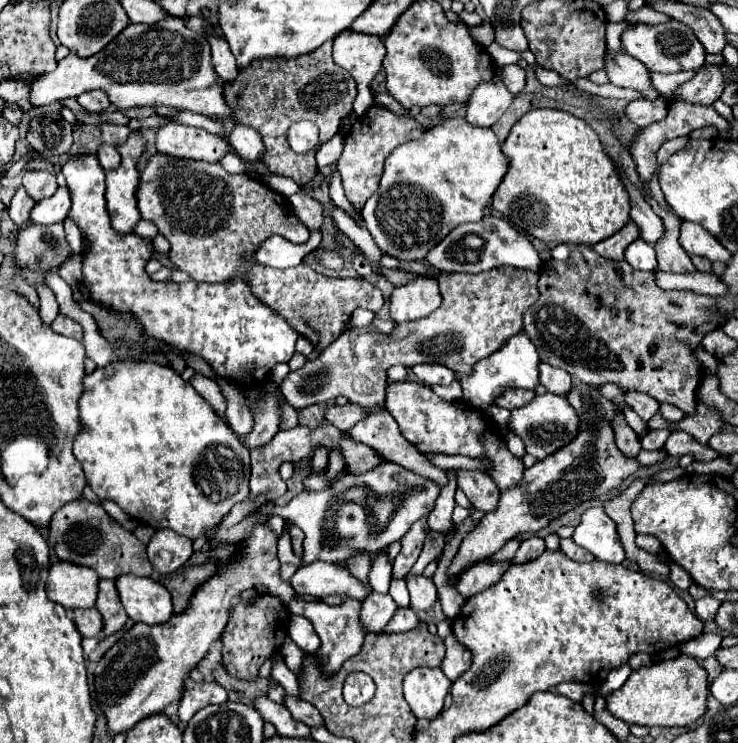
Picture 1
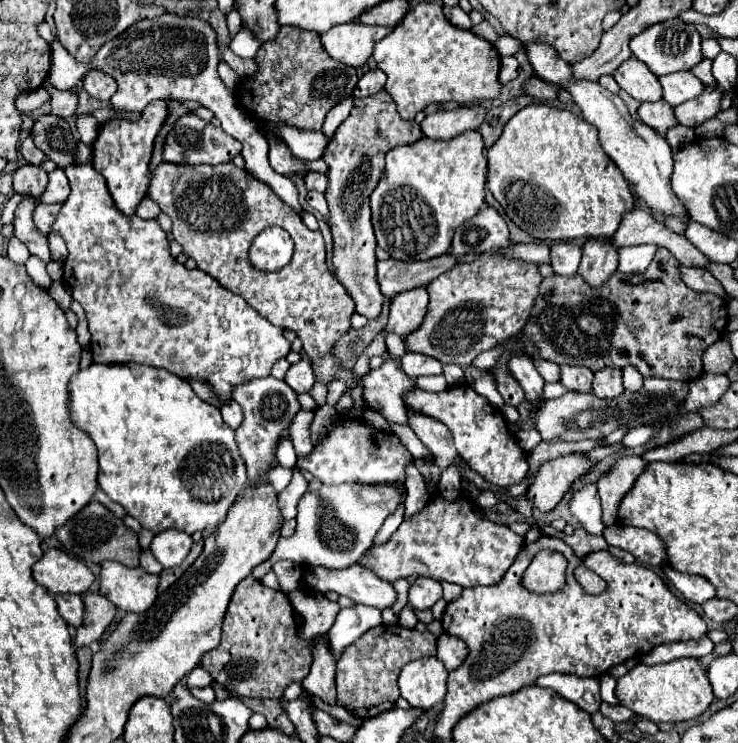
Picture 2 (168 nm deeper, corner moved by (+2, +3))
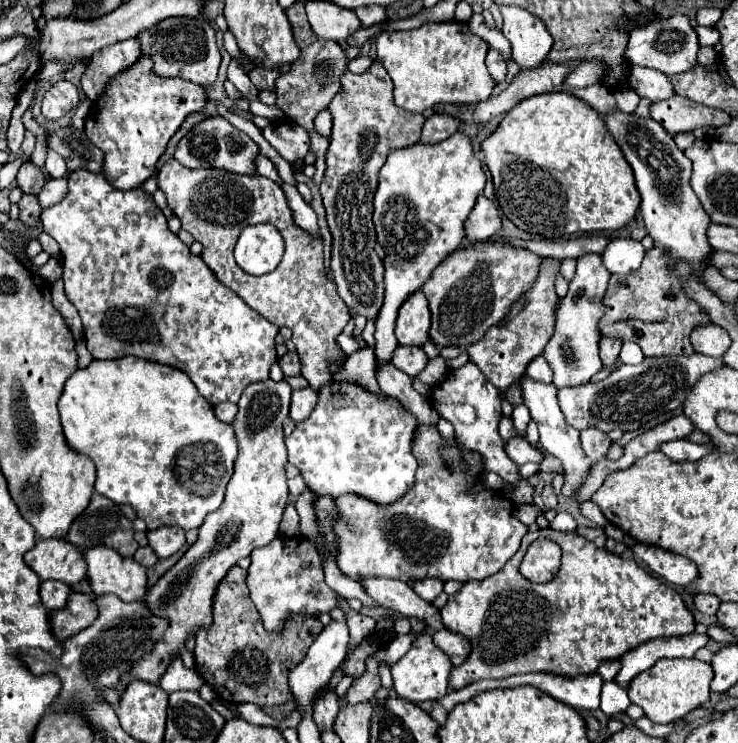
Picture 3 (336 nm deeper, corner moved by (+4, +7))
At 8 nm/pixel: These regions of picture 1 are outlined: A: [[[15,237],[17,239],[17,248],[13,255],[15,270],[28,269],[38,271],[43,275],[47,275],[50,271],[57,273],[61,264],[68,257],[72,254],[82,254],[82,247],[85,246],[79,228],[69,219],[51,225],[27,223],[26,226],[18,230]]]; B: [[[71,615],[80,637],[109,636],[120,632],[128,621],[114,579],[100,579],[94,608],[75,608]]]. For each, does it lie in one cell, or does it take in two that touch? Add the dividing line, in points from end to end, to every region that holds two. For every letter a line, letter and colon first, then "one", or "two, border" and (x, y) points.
A: two, border (62, 223), (64, 239), (72, 253)
B: two, border (94, 608), (102, 618), (101, 635)

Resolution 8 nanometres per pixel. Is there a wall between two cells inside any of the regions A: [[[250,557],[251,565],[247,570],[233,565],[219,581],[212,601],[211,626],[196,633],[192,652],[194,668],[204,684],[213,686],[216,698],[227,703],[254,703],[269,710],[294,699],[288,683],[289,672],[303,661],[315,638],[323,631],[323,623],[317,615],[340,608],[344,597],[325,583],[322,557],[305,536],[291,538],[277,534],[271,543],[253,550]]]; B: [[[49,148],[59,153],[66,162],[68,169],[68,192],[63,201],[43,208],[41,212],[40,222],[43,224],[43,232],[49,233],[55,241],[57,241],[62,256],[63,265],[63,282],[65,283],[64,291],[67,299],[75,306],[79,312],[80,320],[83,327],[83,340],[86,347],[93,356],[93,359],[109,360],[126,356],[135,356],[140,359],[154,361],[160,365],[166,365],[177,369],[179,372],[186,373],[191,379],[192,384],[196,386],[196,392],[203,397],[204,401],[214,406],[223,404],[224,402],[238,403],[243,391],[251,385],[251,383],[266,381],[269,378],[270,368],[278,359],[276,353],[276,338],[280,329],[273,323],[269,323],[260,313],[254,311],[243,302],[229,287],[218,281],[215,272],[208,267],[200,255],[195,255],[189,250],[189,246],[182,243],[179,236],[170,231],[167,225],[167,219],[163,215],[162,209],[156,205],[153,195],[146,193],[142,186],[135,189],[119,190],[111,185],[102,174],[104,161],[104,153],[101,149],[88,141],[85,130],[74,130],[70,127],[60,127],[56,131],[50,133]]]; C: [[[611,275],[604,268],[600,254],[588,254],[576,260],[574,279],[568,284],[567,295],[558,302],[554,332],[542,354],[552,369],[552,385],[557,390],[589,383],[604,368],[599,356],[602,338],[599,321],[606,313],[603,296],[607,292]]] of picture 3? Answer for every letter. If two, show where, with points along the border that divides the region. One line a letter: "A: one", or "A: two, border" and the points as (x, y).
A: two, border (247, 570), (245, 584), (248, 597), (269, 632), (279, 632), (294, 615), (316, 616)
B: two, border (68, 172), (78, 168), (86, 168), (91, 172), (99, 172), (101, 174)
C: one

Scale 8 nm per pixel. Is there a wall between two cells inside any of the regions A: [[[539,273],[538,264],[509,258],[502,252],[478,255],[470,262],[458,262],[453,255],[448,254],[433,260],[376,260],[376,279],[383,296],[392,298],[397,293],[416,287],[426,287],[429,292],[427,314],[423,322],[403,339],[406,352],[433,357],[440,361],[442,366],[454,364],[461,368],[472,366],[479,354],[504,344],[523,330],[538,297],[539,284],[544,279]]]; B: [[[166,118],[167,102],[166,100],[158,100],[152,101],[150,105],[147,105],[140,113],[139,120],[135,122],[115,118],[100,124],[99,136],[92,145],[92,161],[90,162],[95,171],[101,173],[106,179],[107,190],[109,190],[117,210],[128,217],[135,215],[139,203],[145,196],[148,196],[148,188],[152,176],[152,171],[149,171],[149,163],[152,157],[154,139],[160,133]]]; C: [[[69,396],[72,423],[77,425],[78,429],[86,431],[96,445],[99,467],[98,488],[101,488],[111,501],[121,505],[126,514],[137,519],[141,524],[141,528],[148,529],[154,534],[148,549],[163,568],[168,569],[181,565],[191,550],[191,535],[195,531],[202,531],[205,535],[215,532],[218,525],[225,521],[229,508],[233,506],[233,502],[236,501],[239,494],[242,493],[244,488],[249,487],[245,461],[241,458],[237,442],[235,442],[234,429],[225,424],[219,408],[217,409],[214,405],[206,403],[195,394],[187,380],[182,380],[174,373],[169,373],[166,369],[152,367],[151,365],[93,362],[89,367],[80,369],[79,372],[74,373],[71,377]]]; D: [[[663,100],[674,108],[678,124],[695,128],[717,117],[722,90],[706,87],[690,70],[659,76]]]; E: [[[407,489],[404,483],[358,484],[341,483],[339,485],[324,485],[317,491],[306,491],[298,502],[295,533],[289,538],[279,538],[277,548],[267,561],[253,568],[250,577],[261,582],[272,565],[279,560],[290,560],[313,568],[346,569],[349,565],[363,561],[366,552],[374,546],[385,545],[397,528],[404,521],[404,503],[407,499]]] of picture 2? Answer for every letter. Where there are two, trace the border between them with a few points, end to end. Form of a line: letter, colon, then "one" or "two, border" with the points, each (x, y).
A: two, border (458, 262), (441, 272), (425, 286)
B: one
C: two, border (154, 534), (166, 528), (176, 528), (184, 530), (190, 535)
D: two, border (706, 88), (697, 96), (680, 102), (673, 107)
E: two, border (403, 506), (400, 505), (384, 521), (374, 536), (373, 546)

